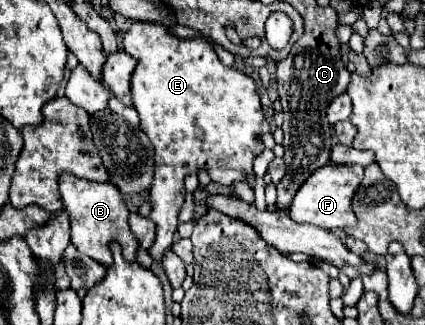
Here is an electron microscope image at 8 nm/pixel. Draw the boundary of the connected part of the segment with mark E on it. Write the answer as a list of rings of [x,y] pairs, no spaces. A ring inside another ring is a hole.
[[[136,22],[124,34],[124,50],[138,60],[136,70],[132,74],[132,106],[140,114],[140,126],[148,134],[152,150],[154,150],[154,180],[150,188],[152,214],[150,218],[156,222],[156,242],[150,248],[152,260],[160,262],[164,252],[172,246],[172,240],[178,226],[178,210],[184,202],[184,178],[192,172],[204,168],[210,174],[210,180],[222,186],[232,188],[234,182],[246,180],[254,176],[252,162],[258,154],[262,154],[264,144],[258,140],[260,134],[270,132],[270,124],[264,118],[258,86],[256,82],[240,70],[226,68],[212,48],[212,44],[204,38],[180,40],[168,34],[166,26]]]

